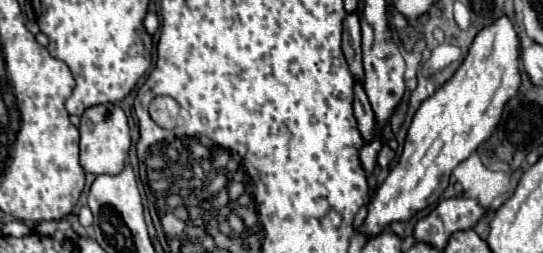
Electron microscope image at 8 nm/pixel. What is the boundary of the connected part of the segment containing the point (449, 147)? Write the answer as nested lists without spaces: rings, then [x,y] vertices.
[[[500,17],[476,35],[456,73],[416,111],[404,143],[404,155],[374,191],[368,217],[358,231],[376,235],[392,221],[408,221],[416,211],[434,205],[448,187],[452,169],[466,161],[492,135],[504,105],[516,95],[518,87],[520,49],[516,27],[508,17]]]

